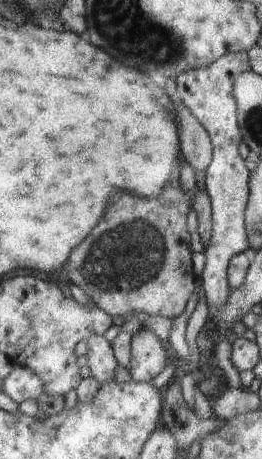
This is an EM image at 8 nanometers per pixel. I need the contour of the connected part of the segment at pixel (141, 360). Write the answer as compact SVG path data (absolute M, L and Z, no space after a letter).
M148 328L132 335L129 372L132 382L149 382L160 374L168 361L168 344Z

